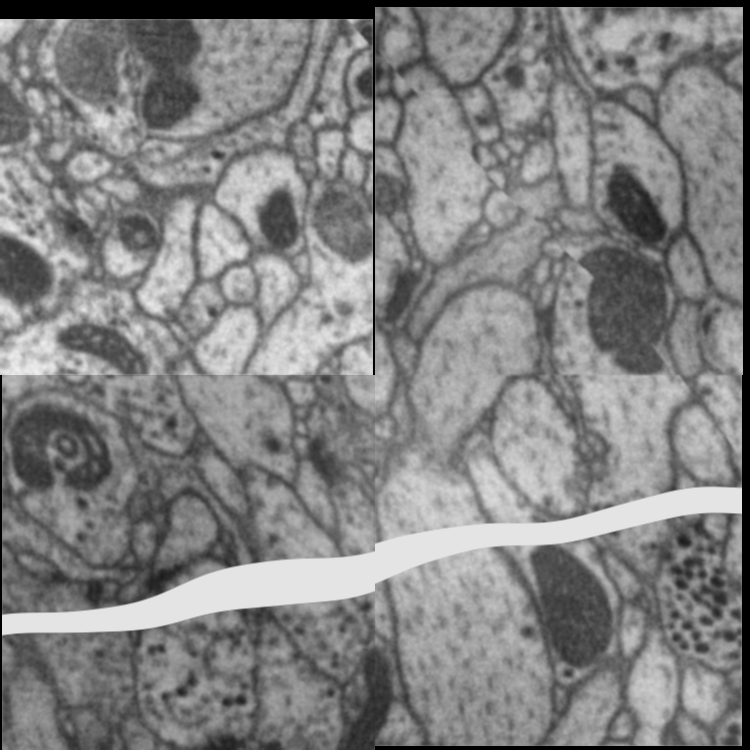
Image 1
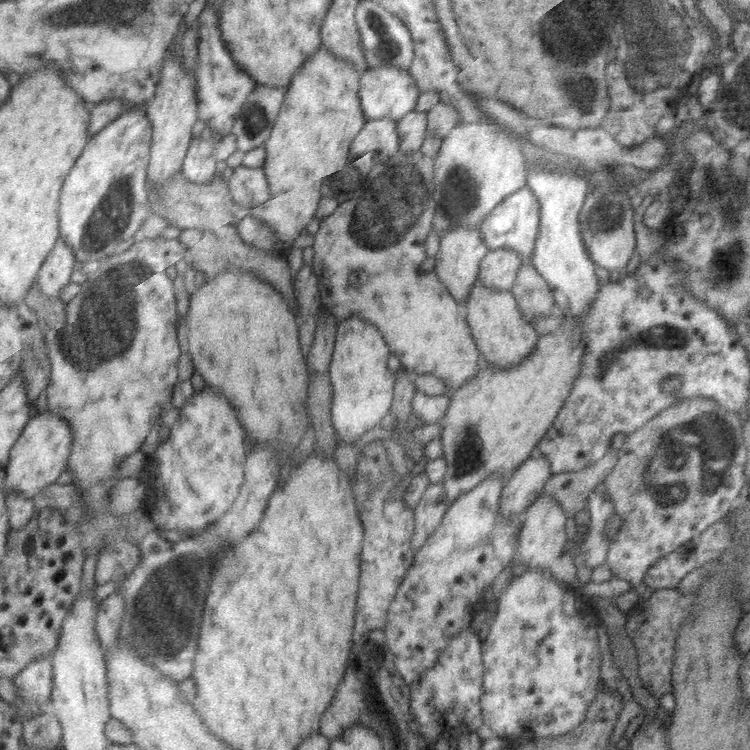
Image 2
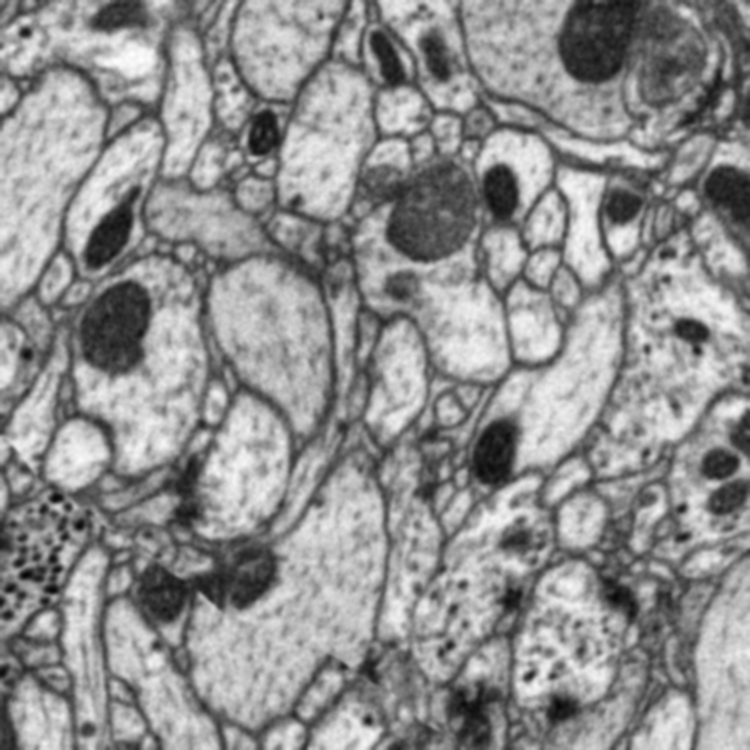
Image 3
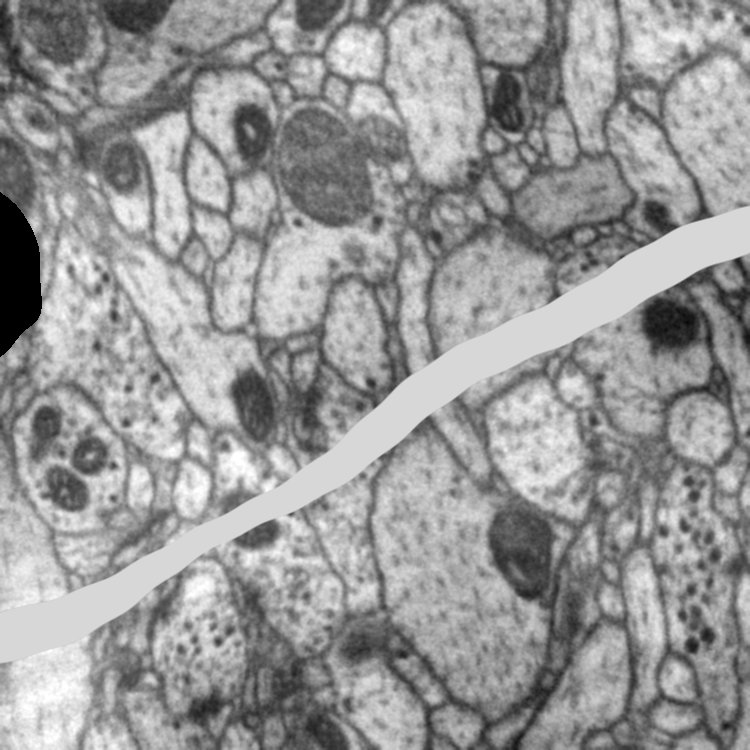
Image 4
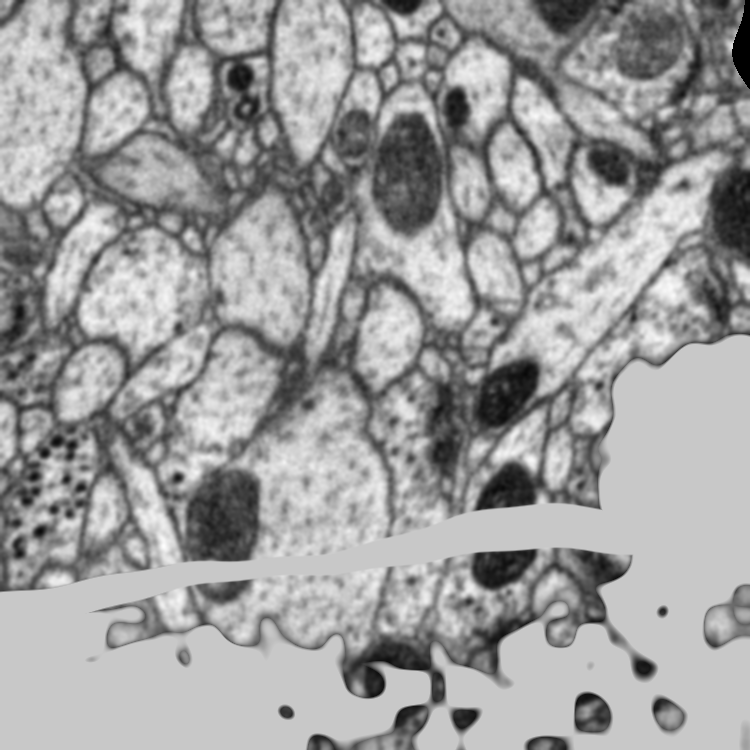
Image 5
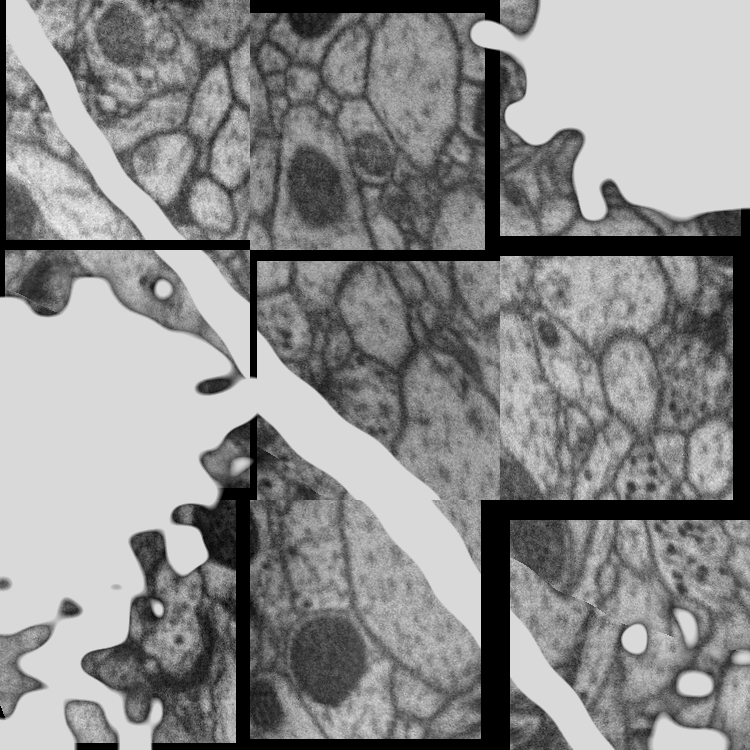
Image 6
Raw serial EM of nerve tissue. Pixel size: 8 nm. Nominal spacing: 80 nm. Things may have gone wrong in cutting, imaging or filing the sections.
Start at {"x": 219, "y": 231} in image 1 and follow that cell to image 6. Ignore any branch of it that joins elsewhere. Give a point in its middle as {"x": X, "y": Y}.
{"x": 235, "y": 149}

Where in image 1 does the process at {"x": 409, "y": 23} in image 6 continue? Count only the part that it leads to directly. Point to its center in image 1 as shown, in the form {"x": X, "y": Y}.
{"x": 448, "y": 168}

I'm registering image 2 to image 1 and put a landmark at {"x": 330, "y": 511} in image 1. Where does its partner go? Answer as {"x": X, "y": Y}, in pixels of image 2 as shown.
{"x": 409, "y": 540}

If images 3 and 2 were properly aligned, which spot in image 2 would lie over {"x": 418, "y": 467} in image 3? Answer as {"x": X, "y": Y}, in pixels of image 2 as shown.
{"x": 392, "y": 457}

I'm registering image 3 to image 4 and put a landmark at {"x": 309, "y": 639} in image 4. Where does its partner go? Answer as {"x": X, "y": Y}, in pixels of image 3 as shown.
{"x": 448, "y": 662}

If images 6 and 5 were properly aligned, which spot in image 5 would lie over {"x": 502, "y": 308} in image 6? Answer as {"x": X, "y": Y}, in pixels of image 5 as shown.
{"x": 240, "y": 321}

